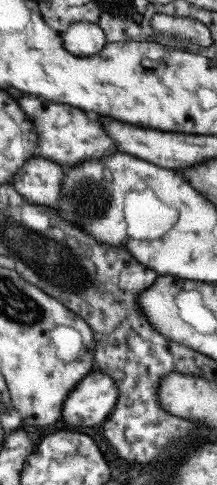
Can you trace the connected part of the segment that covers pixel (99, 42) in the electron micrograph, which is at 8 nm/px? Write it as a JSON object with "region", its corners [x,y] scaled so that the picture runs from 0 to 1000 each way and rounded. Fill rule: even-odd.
{"region":[[[336,45],[267,74],[286,80],[295,103],[355,118],[424,115],[493,89],[479,64],[410,45]]]}

